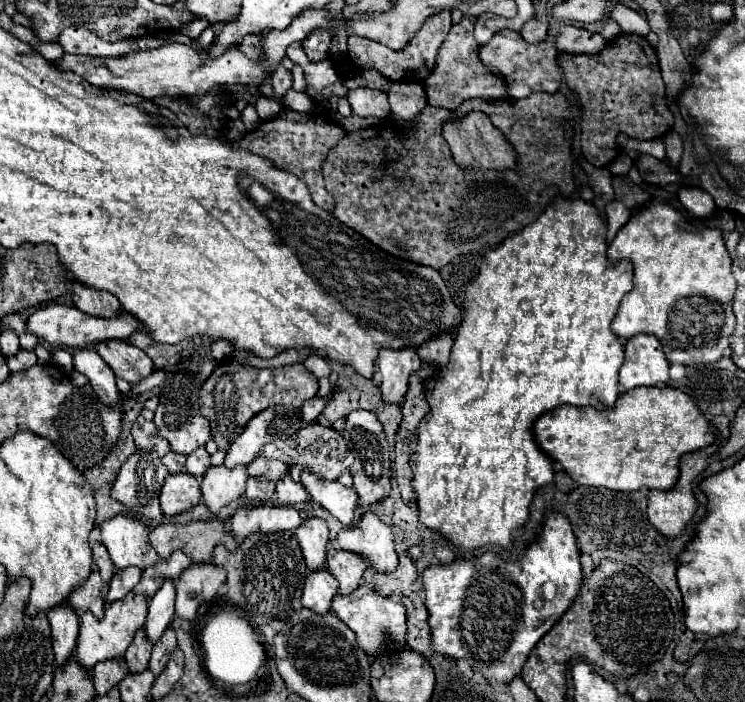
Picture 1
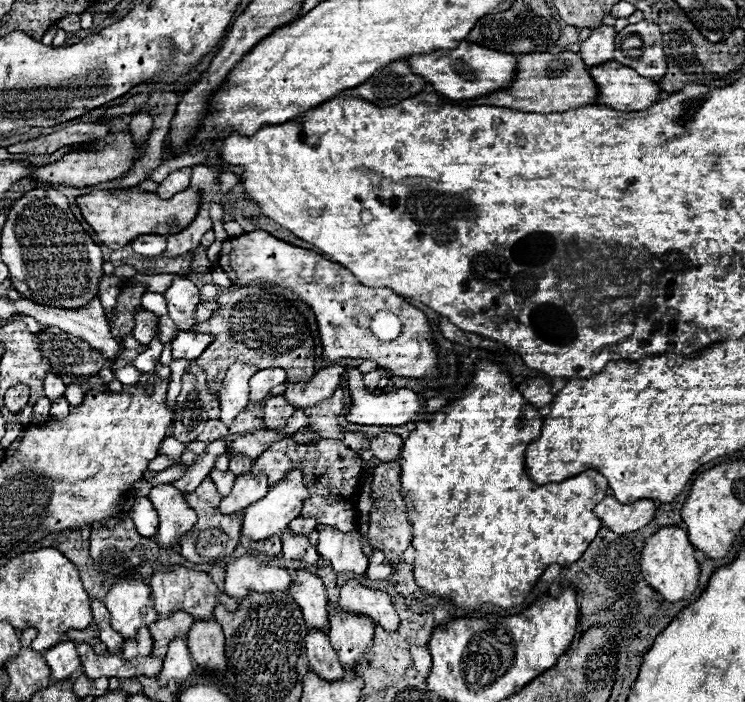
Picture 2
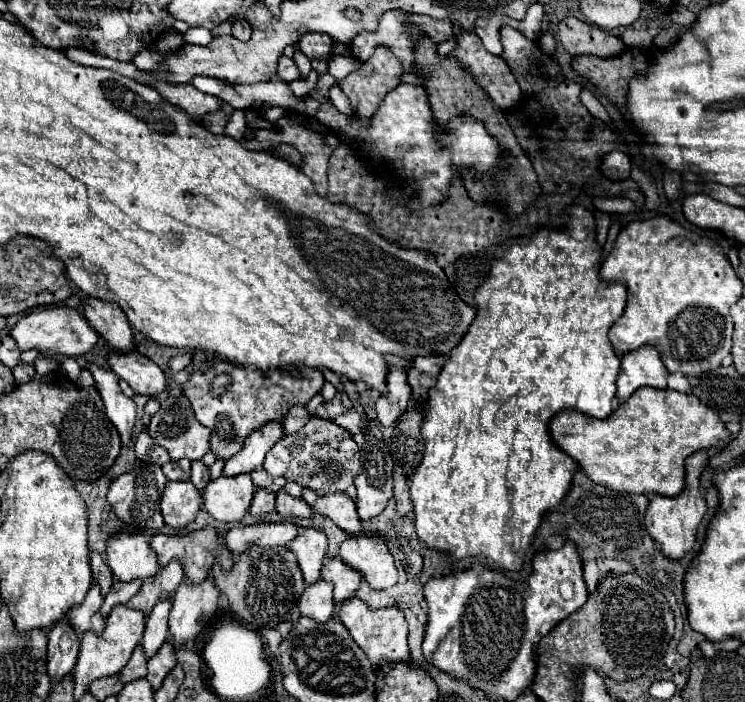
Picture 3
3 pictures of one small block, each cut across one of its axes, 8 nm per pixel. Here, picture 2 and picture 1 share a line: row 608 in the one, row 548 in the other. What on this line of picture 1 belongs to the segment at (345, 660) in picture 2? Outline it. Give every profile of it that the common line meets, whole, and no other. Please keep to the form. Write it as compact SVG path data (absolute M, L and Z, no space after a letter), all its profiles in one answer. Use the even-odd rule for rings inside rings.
M330 548L328 550L328 570L336 576L336 580L340 582L338 594L350 594L360 586L362 574L368 568L368 560L356 552L346 552L346 550L338 550L338 548Z

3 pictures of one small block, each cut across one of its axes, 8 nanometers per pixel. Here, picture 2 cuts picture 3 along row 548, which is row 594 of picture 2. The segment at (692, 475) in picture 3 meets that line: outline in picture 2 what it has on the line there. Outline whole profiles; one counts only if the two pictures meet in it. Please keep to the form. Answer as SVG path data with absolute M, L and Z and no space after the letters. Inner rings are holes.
M662 526L656 534L652 534L642 546L642 562L640 570L644 580L660 592L668 602L678 602L690 596L698 586L700 564L694 558L694 546L688 542L686 530L676 526Z

